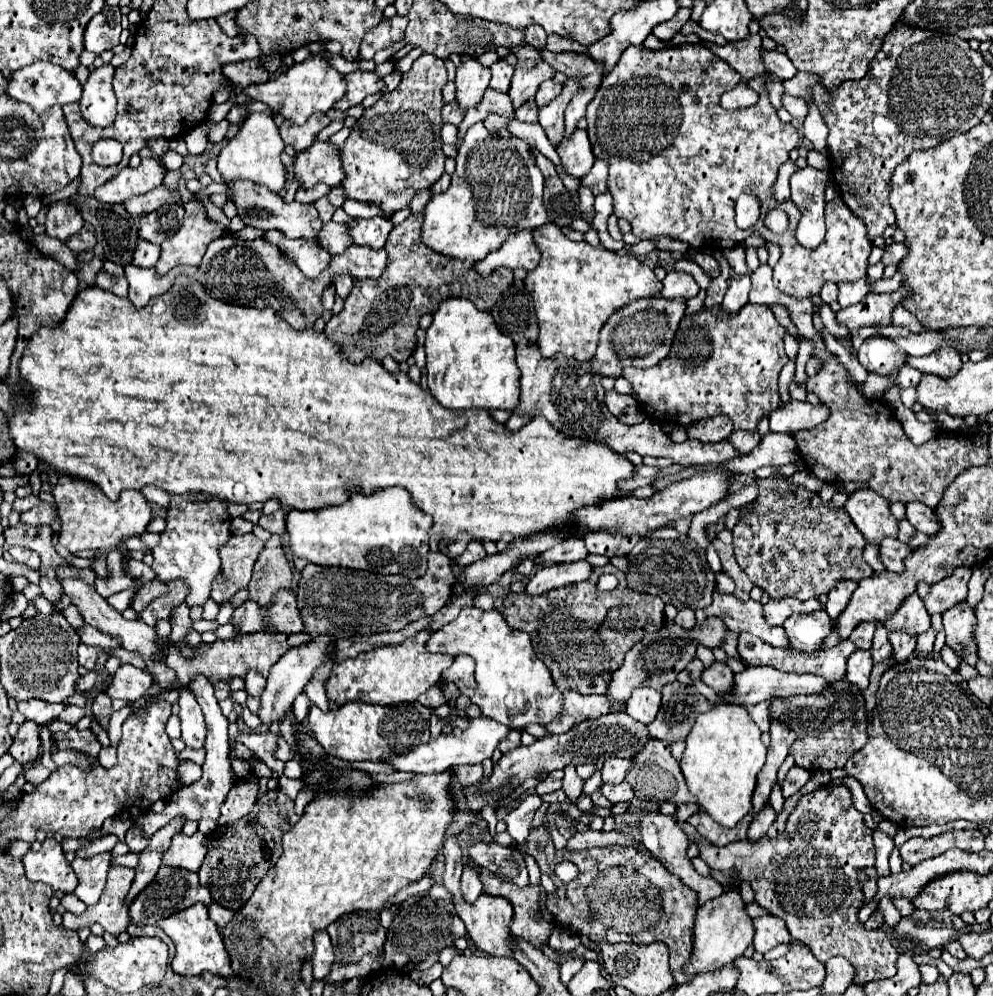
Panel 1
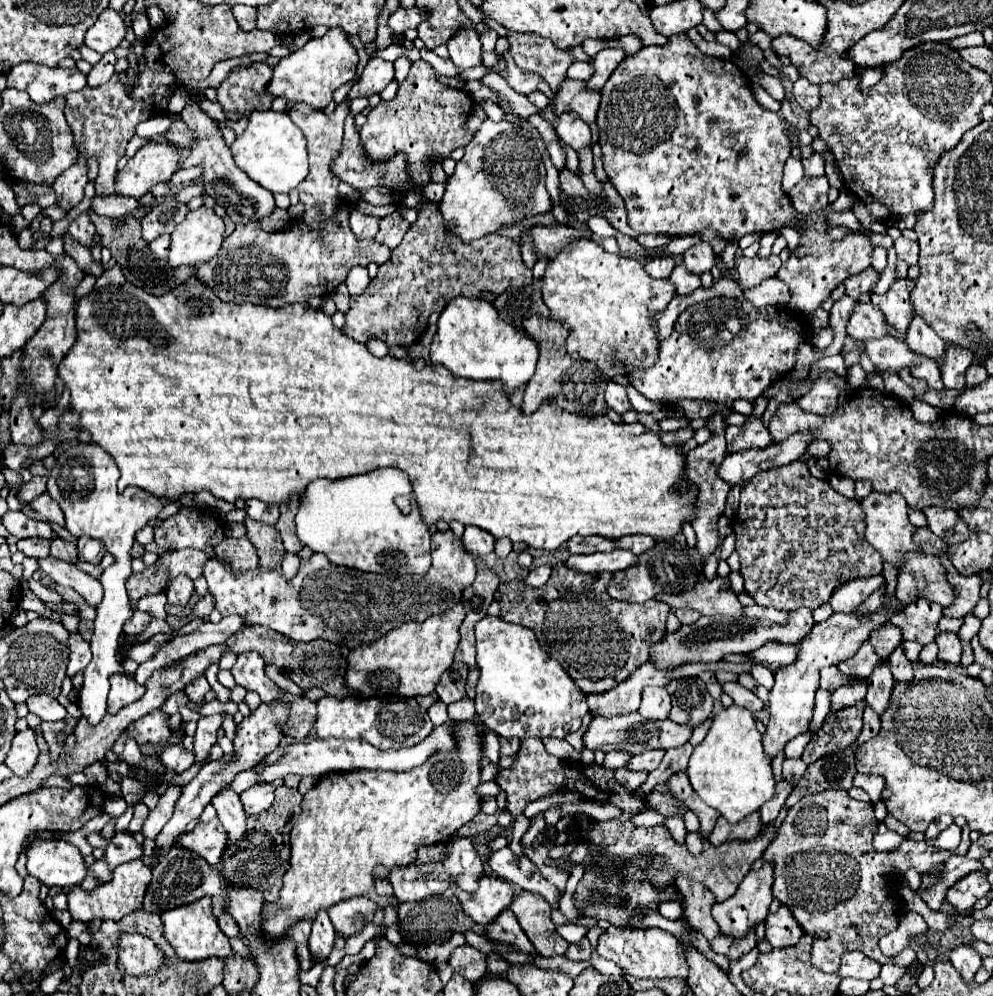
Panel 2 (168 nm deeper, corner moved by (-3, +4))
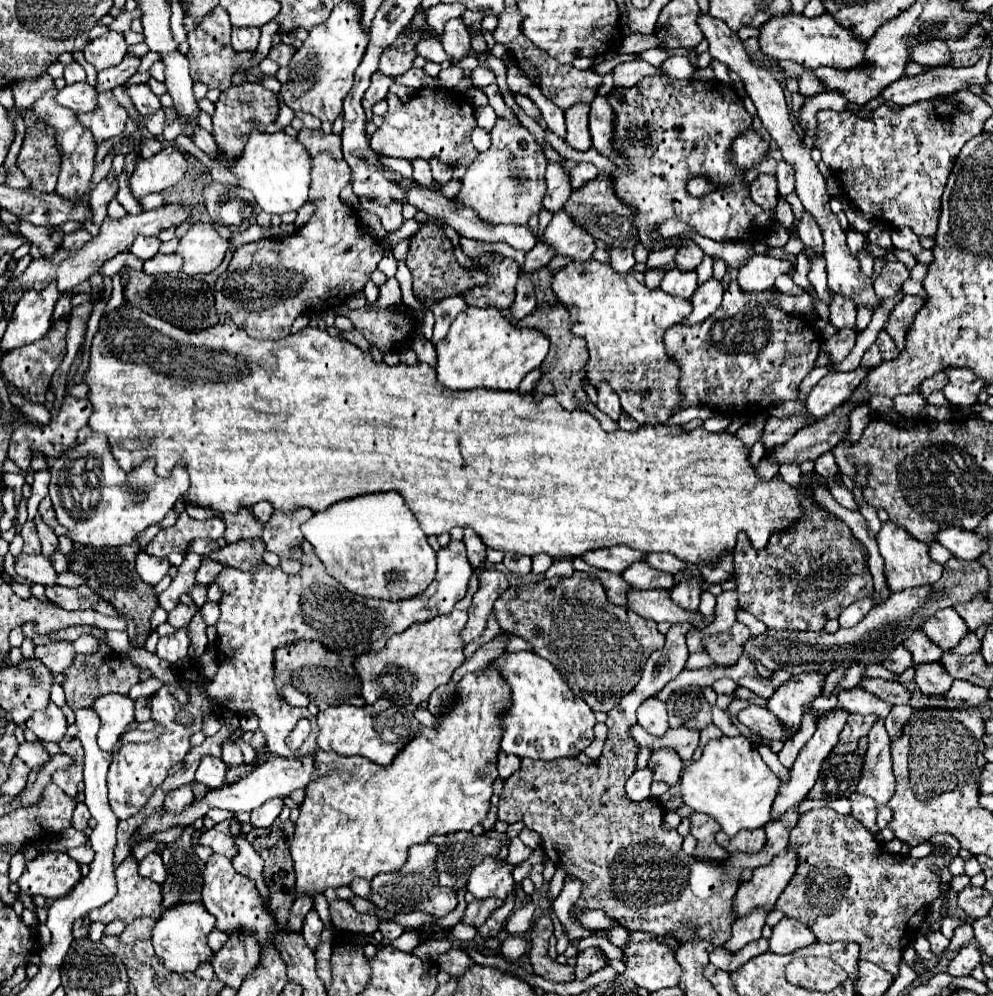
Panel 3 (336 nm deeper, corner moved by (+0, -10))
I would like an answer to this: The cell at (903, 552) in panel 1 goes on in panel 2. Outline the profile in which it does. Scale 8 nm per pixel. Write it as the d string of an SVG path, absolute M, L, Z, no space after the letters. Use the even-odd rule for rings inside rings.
M904 553L904 561L898 565L896 597L912 603L918 597L930 597L930 601L946 607L954 601L952 589L946 581L944 567L936 555Z

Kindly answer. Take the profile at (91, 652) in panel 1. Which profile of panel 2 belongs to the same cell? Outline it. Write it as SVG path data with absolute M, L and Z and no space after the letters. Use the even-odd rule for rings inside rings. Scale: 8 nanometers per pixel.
M70 633L70 665L68 665L68 675L76 675L86 669L86 665L92 659L90 645L78 635Z

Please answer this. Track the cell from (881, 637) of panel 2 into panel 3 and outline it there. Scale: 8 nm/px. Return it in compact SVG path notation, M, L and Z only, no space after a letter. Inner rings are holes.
M895 647L895 651L891 651L891 655L889 655L887 663L883 663L883 667L889 669L893 675L899 677L899 675L905 673L907 669L915 667L915 663L913 663L911 653L909 653L905 647Z

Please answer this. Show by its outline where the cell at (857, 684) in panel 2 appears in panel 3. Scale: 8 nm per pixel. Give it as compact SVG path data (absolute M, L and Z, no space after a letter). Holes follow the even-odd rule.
M833 709L833 711L827 713L827 717L823 717L823 719L817 721L817 731L815 731L815 735L813 735L813 737L805 743L805 747L799 751L795 763L793 763L791 769L789 769L789 779L787 779L787 783L781 783L781 787L779 787L779 791L777 791L777 797L775 797L775 803L773 803L773 811L771 811L771 817L773 817L773 819L781 817L789 807L793 807L795 803L799 803L799 801L803 801L803 799L807 797L807 791L811 791L811 787L815 785L815 781L817 781L817 777L819 777L821 763L829 757L829 753L831 753L833 747L837 745L839 733L841 733L841 729L845 727L847 717L849 717L847 711L835 711L835 709Z

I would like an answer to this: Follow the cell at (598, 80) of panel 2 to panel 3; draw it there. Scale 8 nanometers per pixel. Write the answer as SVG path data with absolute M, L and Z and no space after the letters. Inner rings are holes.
M635 59L635 61L629 61L629 63L617 65L615 71L613 71L615 87L635 87L647 75L663 75L663 69L653 67L651 63L647 63L643 59Z

